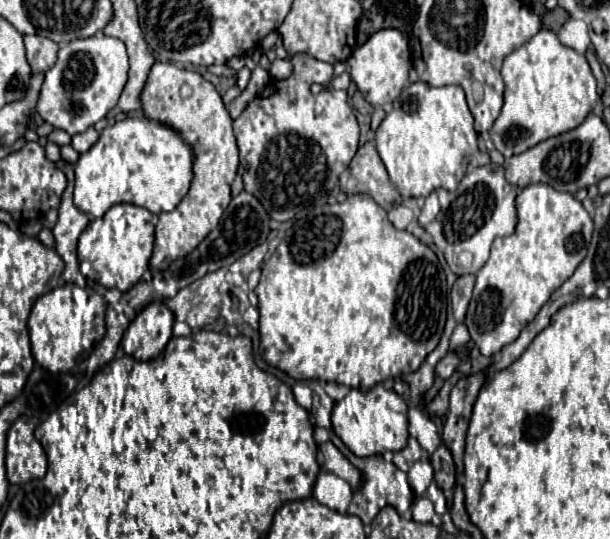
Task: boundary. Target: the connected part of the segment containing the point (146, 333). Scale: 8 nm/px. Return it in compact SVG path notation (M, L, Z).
M149 303L131 321L131 325L123 334L123 351L139 361L149 361L165 349L167 341L171 339L171 329L173 313L165 307L165 303Z

